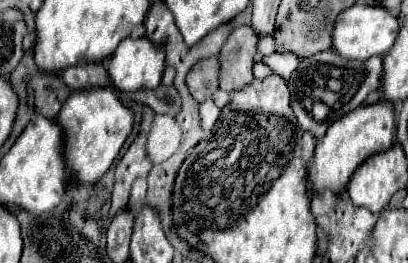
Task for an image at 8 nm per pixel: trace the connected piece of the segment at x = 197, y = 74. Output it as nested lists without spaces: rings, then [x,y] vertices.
[[[218,58],[200,60],[190,70],[190,74],[186,78],[190,94],[198,102],[204,102],[206,98],[210,98],[216,92],[216,88],[218,88],[218,76],[220,76],[220,62],[218,62]]]

